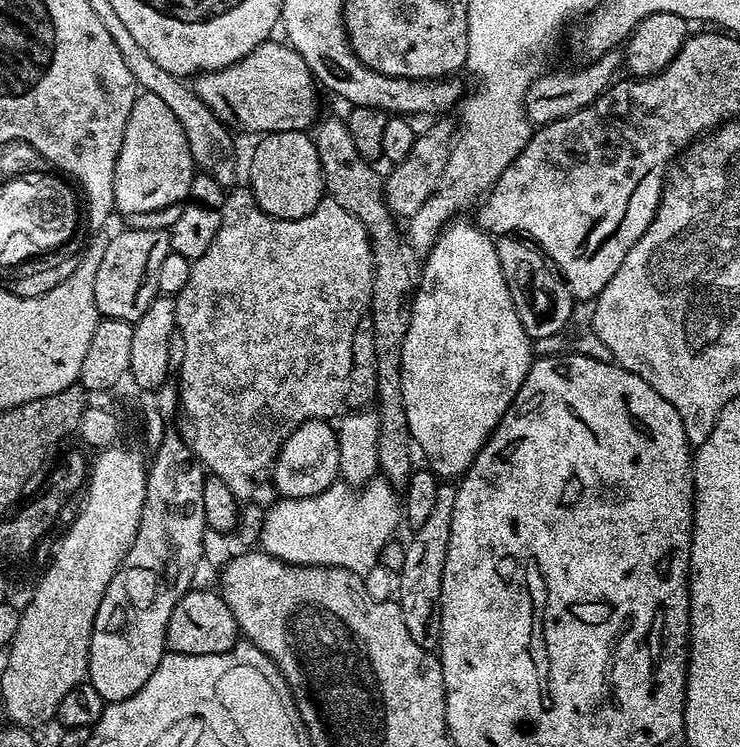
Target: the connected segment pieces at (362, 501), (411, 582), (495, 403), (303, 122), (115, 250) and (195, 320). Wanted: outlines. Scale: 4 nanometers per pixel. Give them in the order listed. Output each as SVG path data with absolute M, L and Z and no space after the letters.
M374 478L370 483L363 485L359 490L343 482L337 482L328 487L325 492L319 492L317 496L311 496L304 499L290 499L288 497L278 500L264 518L260 530L261 549L270 555L277 557L279 560L286 561L288 564L300 564L304 567L321 567L321 568L349 568L351 572L368 574L372 567L377 567L382 550L397 535L396 527L400 524L400 500L397 489L393 488L387 480L383 478Z
M444 482L436 492L436 501L428 508L420 529L412 536L412 541L404 544L406 559L402 561L398 573L400 596L398 603L402 610L402 619L406 621L406 630L418 646L429 650L440 647L440 599L442 598L442 570L446 566L446 550L450 538L450 518L454 514L455 487Z
M456 218L441 231L435 246L423 257L424 269L418 272L418 283L414 288L412 298L412 317L410 318L410 330L406 330L406 338L402 346L402 402L406 406L406 422L410 422L410 434L415 447L424 451L428 464L437 472L440 478L459 478L474 462L478 450L488 441L490 435L498 426L498 422L506 414L506 410L512 407L514 398L526 378L534 359L534 344L529 340L518 314L514 310L514 302L510 298L510 290L506 286L506 278L502 274L502 266L498 262L498 254L493 237L476 227L475 223L468 224L464 218Z
M269 38L259 44L250 54L238 62L226 66L217 72L206 72L194 80L194 91L218 117L233 116L240 128L248 132L271 134L274 132L302 132L311 129L317 123L320 112L320 100L316 97L318 85L311 70L302 62L302 58L287 43L279 44L276 38Z
M125 228L125 232L109 239L106 254L102 254L98 275L94 278L94 302L103 319L124 320L133 325L142 314L146 314L146 306L150 306L160 292L158 269L162 267L170 245L165 229Z
M233 187L225 195L218 234L214 234L214 242L210 242L206 254L192 261L190 278L186 278L186 286L182 286L182 290L175 293L174 299L178 340L179 343L180 340L184 343L184 353L181 356L179 353L178 356L180 406L183 415L188 415L188 420L192 423L192 449L196 451L196 457L204 463L205 469L211 475L222 478L222 482L226 482L226 486L230 486L230 490L236 495L237 501L245 502L244 500L250 499L259 490L263 480L269 479L270 469L276 463L280 448L286 438L294 434L294 430L311 420L331 421L339 417L345 407L350 386L354 334L358 322L365 319L372 303L372 244L368 241L368 232L362 222L358 222L354 214L342 210L342 206L338 206L338 202L330 198L321 200L315 210L306 214L306 218L287 220L274 218L263 212L251 191L247 187L238 187Z

